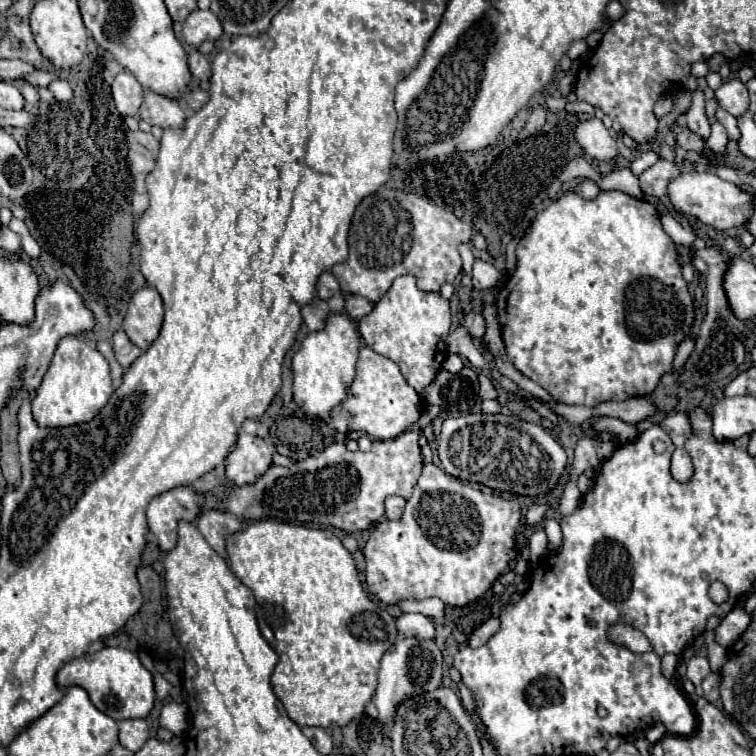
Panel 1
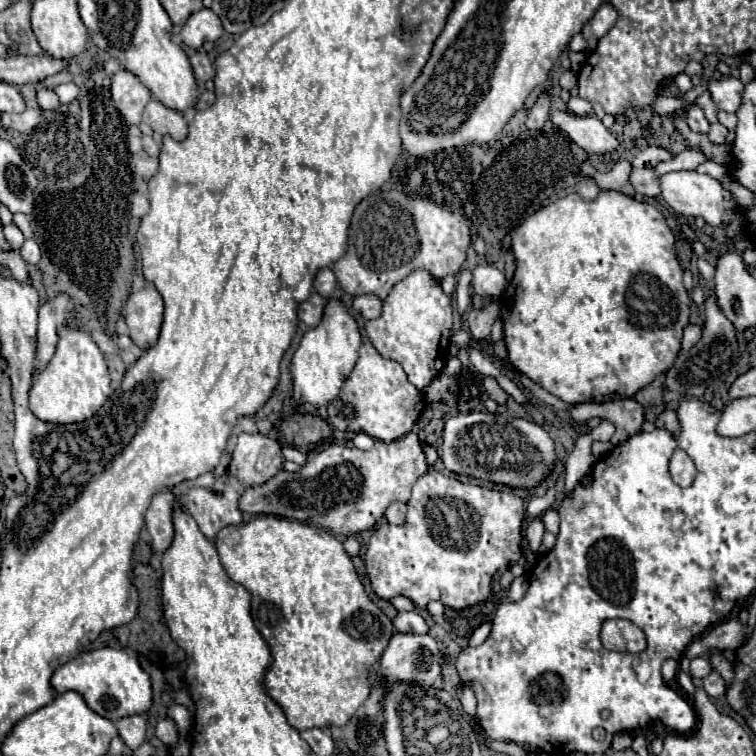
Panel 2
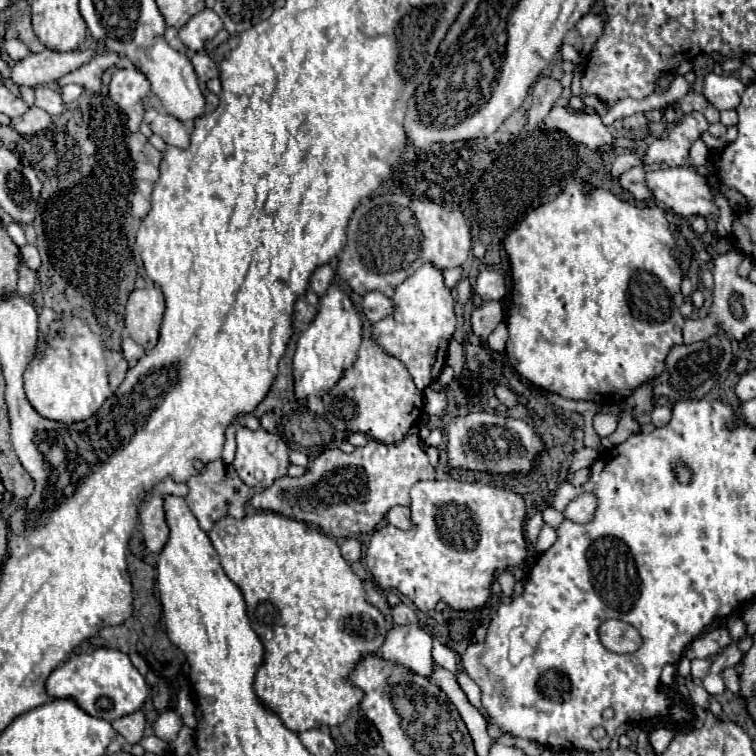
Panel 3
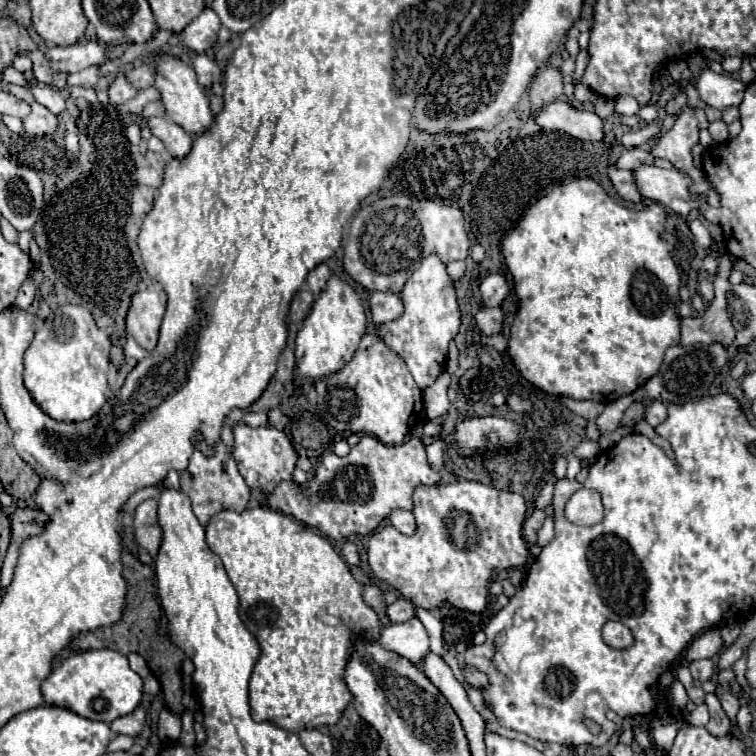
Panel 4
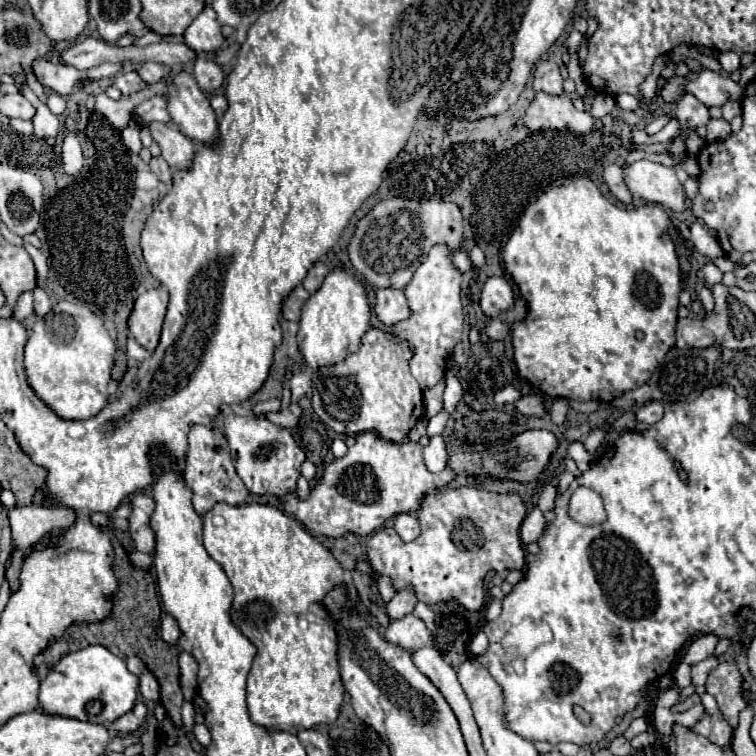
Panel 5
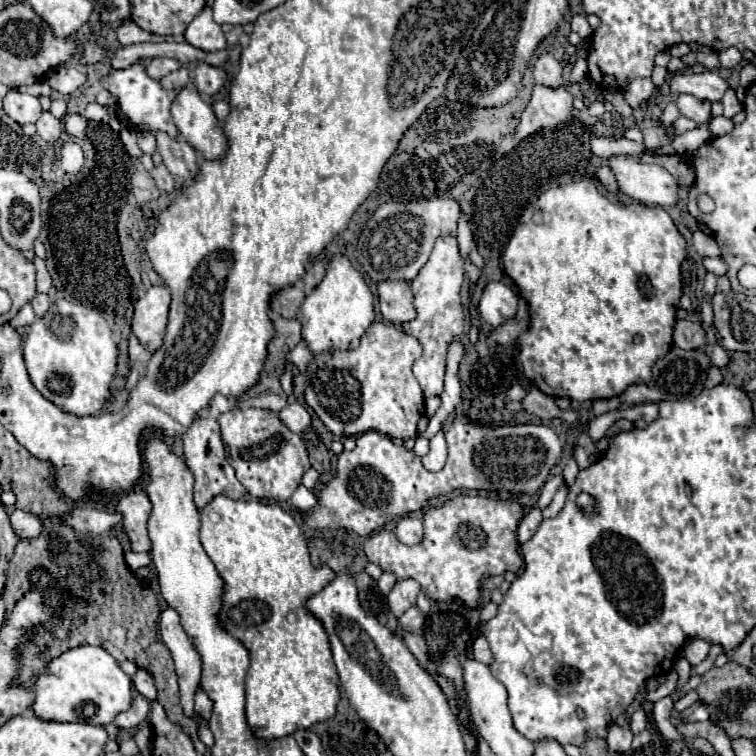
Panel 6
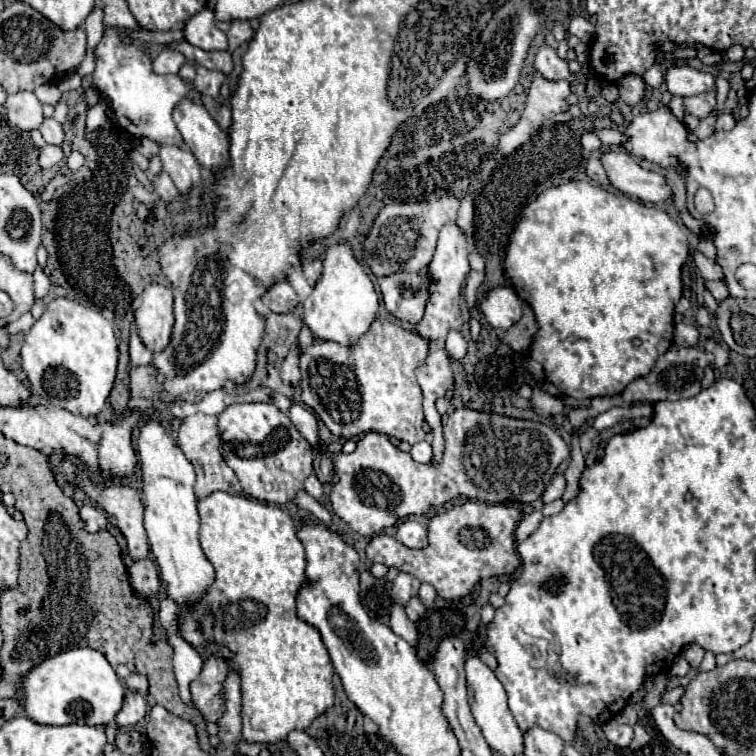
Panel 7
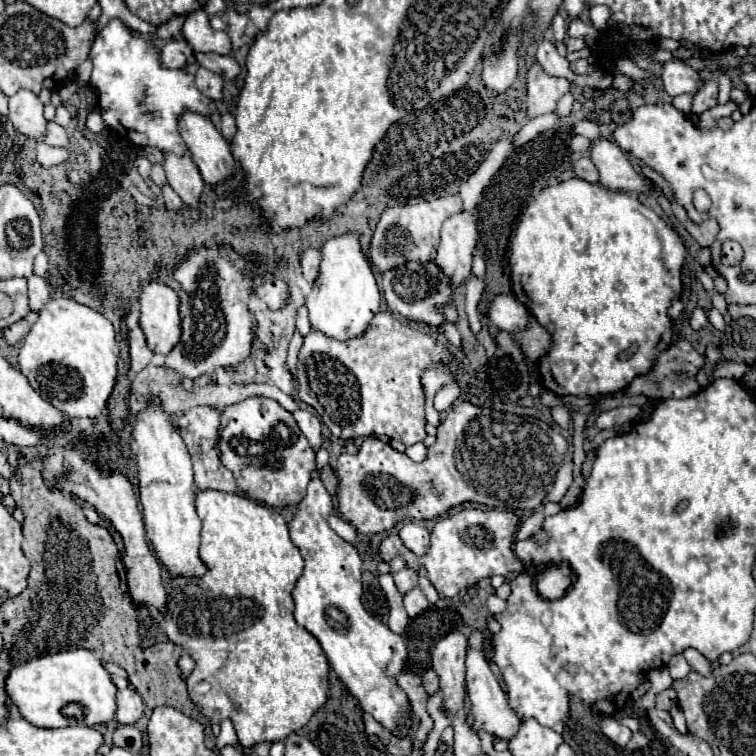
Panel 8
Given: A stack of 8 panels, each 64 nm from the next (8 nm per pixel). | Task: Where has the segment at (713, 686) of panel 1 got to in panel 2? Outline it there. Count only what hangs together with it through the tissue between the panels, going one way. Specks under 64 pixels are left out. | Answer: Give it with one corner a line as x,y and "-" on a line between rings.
710,672
706,678
702,678
702,688
710,698
720,698
726,692
726,682
718,672

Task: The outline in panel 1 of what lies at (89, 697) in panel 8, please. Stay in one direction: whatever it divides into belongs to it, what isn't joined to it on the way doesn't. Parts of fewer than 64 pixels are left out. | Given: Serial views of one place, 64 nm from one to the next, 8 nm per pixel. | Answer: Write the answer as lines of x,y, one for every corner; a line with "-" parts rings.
120,646
104,648
66,662
58,670
58,686
74,686
74,684
82,686
90,694
92,704
104,714
112,716
114,720
146,718
154,708
156,692
154,692
152,674
142,666
138,654

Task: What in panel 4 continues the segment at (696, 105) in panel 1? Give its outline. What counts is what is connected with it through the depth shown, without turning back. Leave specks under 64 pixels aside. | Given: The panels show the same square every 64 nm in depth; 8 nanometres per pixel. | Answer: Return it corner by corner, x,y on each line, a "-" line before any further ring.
684,108
682,114
676,118
676,124
662,134
660,140
654,142
652,146
652,156
654,158
664,158
668,160
674,168
680,168
688,172
694,180
692,192
702,192
706,194
706,200
710,206
718,208
720,206
720,196
708,186
708,180
704,174
694,166
692,162
692,146
698,144
698,132
702,128
708,128
706,114
698,108

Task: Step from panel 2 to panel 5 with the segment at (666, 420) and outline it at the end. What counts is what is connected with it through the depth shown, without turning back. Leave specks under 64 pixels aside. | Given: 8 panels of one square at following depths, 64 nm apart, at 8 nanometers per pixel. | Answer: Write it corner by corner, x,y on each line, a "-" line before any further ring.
648,402
636,410
636,418
646,424
656,424
664,416
664,406
660,402

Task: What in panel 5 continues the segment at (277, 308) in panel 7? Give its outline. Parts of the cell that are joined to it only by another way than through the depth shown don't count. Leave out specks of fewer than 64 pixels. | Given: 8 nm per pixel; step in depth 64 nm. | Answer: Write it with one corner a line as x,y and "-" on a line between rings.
298,286
292,290
292,294
284,300
284,306
282,306
282,314
286,320
292,320
292,322
298,322
300,320
300,310
304,306
304,302
310,298
310,294

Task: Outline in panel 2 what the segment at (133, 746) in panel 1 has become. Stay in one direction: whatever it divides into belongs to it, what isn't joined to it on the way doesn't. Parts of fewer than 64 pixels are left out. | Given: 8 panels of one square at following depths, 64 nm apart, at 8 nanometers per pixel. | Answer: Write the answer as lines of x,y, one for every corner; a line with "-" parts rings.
136,714
136,716
128,716
128,718
120,718
114,722
118,728
120,738
124,740
124,744
132,750
136,750
140,744
146,742
146,720
144,716

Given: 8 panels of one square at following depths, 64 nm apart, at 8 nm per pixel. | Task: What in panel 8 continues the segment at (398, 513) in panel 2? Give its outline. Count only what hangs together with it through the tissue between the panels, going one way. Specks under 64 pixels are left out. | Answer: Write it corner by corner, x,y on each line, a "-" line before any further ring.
406,522
400,528
398,536
404,542
404,546
410,548
418,556
422,556
430,550
430,532
428,532
426,526
422,526
418,522

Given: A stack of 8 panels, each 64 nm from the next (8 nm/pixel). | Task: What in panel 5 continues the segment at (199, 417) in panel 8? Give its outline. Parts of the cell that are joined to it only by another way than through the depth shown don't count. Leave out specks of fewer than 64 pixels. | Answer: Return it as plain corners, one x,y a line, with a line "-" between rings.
198,424
190,430
190,434
188,434
188,456
186,456
186,466
184,466
182,478
184,478
184,484
192,490
192,506
194,506
198,516
204,516
218,502
240,506
250,496
242,478
234,470
228,442
226,442
224,434
220,432
220,428
206,428
206,426

